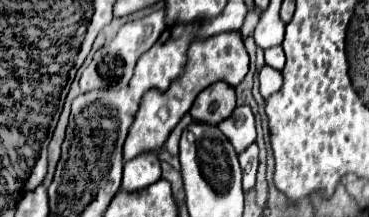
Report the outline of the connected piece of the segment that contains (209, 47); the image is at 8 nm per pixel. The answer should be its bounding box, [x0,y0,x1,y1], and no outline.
[123,31,249,161]

